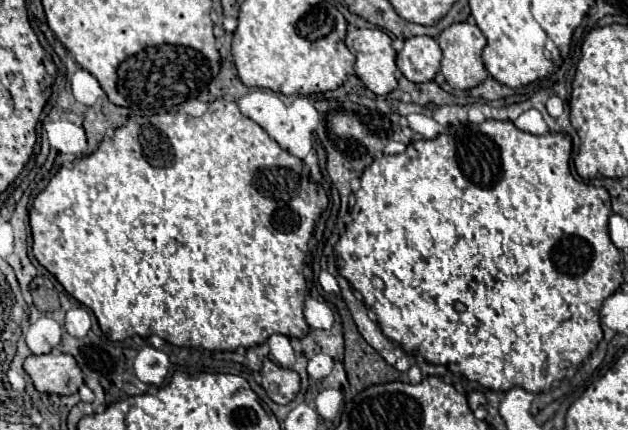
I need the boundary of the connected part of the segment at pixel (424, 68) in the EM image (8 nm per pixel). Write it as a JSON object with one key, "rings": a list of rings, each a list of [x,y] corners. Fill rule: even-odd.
{"rings":[[[410,37],[398,53],[398,69],[412,83],[432,81],[440,71],[442,51],[432,37]]]}

